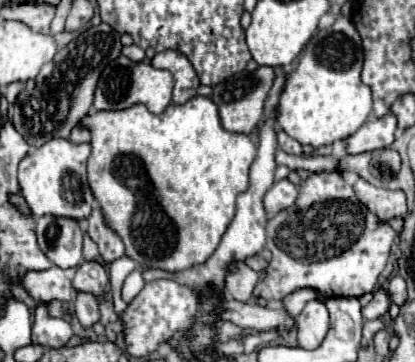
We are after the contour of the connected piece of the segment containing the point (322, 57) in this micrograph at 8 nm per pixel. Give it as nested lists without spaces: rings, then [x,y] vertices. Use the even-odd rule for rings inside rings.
[[[340,16],[330,28],[326,28],[326,38],[324,30],[320,30],[314,40],[308,42],[298,70],[286,78],[276,118],[280,128],[300,144],[310,144],[314,148],[330,146],[336,140],[352,136],[372,112],[370,88],[360,80],[362,60],[360,36],[350,18]]]

